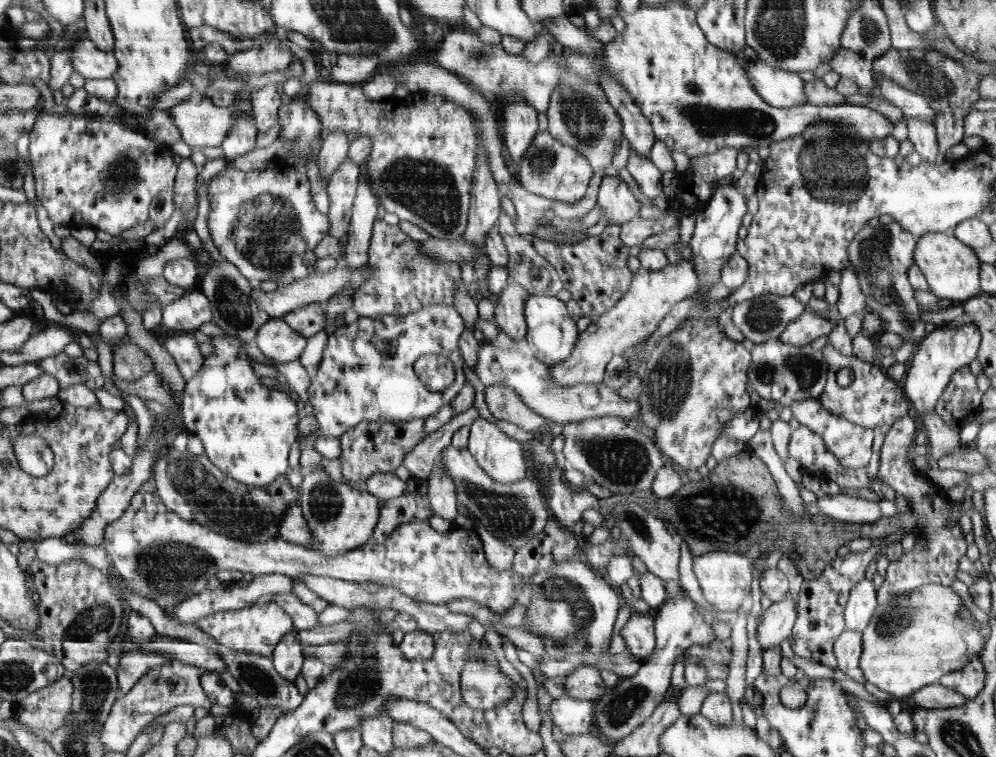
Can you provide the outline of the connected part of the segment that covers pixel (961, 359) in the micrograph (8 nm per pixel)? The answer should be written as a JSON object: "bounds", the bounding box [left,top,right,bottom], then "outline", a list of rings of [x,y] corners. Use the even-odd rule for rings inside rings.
{"bounds":[903,324,980,417],"outline":[[[967,324],[946,327],[946,329],[938,327],[927,333],[921,340],[907,362],[908,367],[903,378],[903,391],[911,402],[912,413],[916,417],[935,410],[936,403],[948,386],[954,372],[961,366],[968,366],[972,360],[977,358],[980,338],[980,329],[974,324]]]}

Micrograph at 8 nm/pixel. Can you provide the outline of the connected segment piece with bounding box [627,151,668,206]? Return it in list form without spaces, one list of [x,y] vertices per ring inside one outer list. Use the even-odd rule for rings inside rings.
[[[630,152],[628,156],[628,171],[632,178],[640,186],[640,190],[648,198],[656,200],[662,206],[668,206],[664,198],[662,176],[663,173],[654,166],[651,160],[638,156],[636,152]]]

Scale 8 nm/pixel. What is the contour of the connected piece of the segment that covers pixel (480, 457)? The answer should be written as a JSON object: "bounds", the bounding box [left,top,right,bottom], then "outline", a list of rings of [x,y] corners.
{"bounds":[467,418,528,484],"outline":[[[482,418],[471,425],[467,449],[483,471],[500,484],[518,482],[528,472],[522,446]]]}

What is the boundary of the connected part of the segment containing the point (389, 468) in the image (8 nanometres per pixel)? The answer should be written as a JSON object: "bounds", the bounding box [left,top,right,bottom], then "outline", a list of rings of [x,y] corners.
{"bounds":[339,418,428,483],"outline":[[[422,418],[410,421],[363,421],[339,437],[342,476],[351,483],[362,483],[376,473],[394,473],[400,466],[404,455],[428,435],[425,434]]]}

